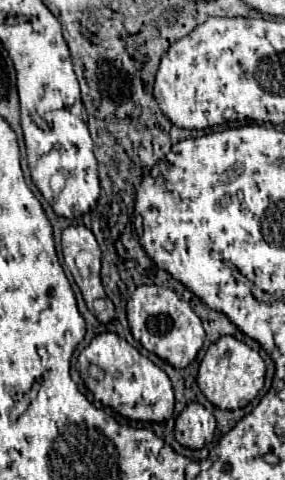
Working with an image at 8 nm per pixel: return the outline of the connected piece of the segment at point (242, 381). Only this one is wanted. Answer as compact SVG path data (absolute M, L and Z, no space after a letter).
M235 336L219 338L217 342L213 342L209 346L209 350L199 366L197 384L199 384L201 392L207 396L207 400L213 402L213 406L217 406L221 410L243 408L251 400L255 400L255 396L259 394L259 390L265 384L265 362L259 356L259 352L253 350L251 346L247 346L243 340L237 340Z

